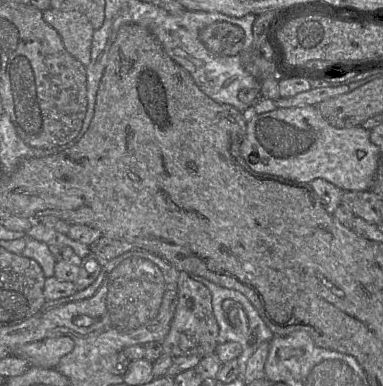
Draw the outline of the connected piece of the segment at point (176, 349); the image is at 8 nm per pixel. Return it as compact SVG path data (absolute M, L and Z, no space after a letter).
M185 271L178 277L178 301L170 329L162 341L163 354L173 358L195 355L205 357L215 352L219 327L212 308L212 295L204 284L194 280Z

